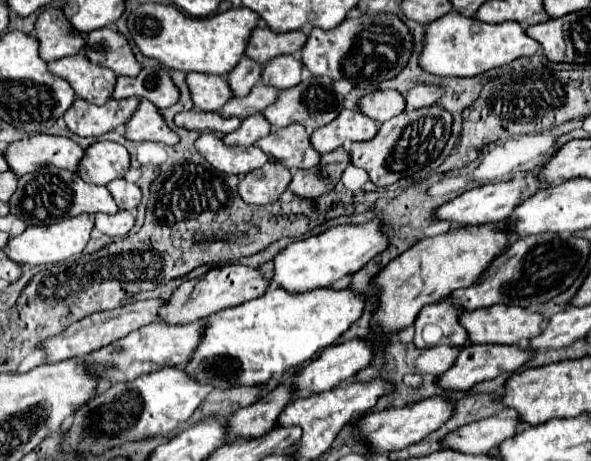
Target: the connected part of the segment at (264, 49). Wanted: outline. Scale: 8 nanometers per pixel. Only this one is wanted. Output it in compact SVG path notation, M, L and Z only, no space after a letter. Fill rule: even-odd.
M256 28L248 40L248 48L244 54L264 66L274 56L300 52L304 42L306 34L300 30L288 34L272 34L268 28Z

